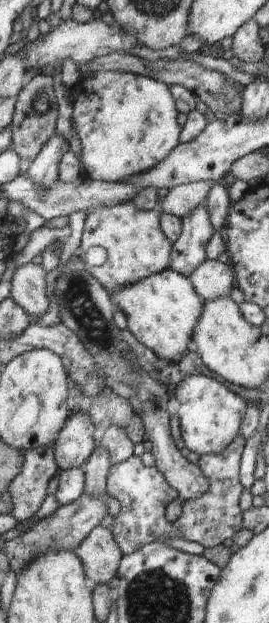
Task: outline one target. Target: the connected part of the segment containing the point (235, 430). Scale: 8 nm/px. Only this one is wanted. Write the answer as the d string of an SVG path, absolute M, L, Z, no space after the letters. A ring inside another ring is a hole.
M189 375L171 392L180 404L177 414L180 420L180 436L191 452L197 452L202 458L204 454L216 455L240 434L241 421L248 404L239 395L231 392L228 385L223 386L223 383L205 375Z

